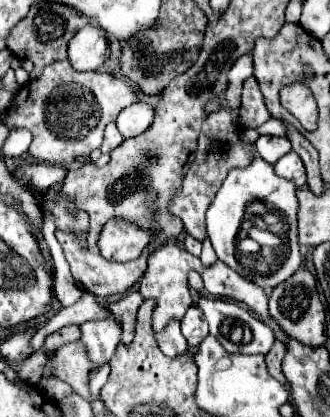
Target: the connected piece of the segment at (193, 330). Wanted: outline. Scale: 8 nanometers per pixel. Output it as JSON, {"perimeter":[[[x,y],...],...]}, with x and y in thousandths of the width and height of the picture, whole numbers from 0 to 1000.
{"perimeter":[[[582,731],[564,746],[564,755],[558,755],[558,765],[545,775],[552,775],[552,803],[564,808],[576,832],[600,832],[624,813],[630,775],[618,770],[618,760],[612,760],[606,741],[594,741],[594,731]]]}

